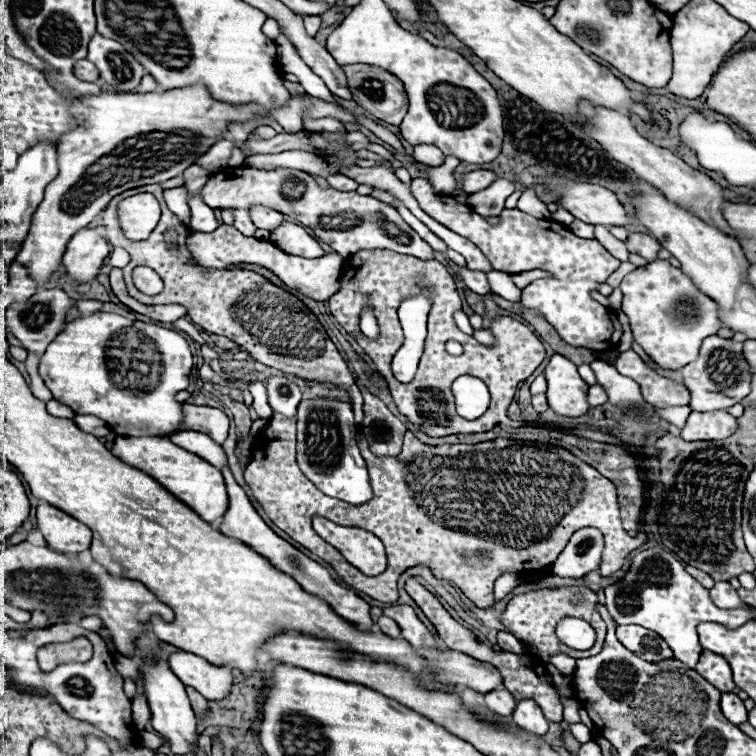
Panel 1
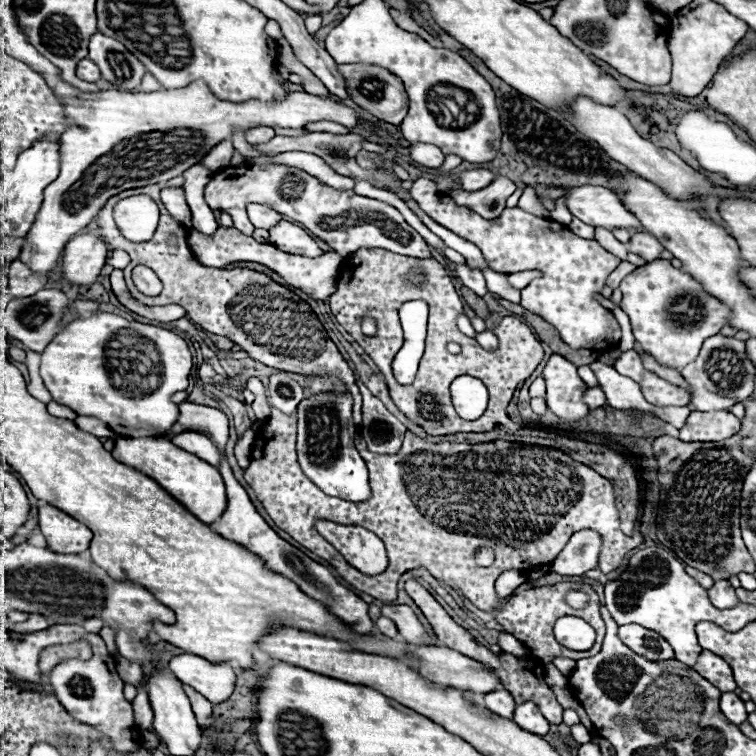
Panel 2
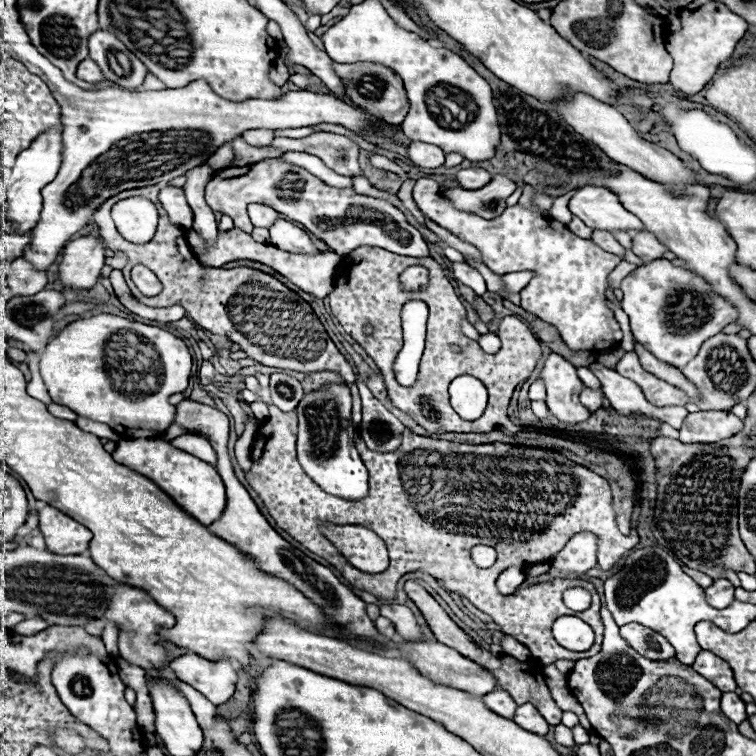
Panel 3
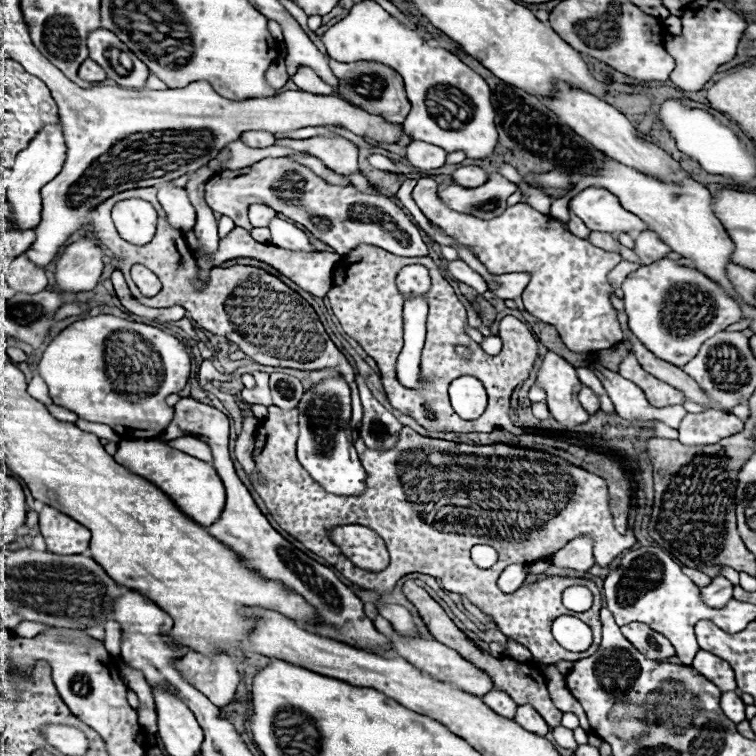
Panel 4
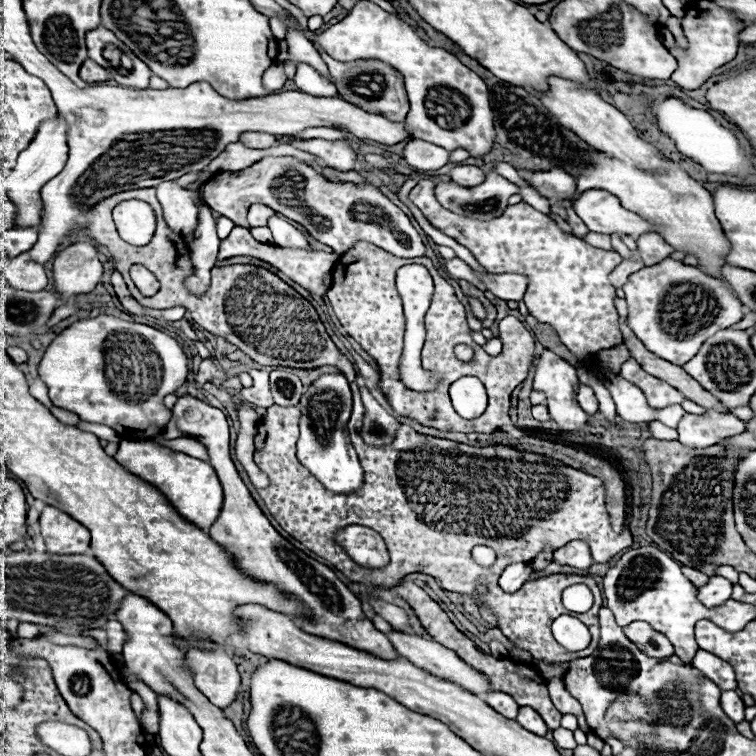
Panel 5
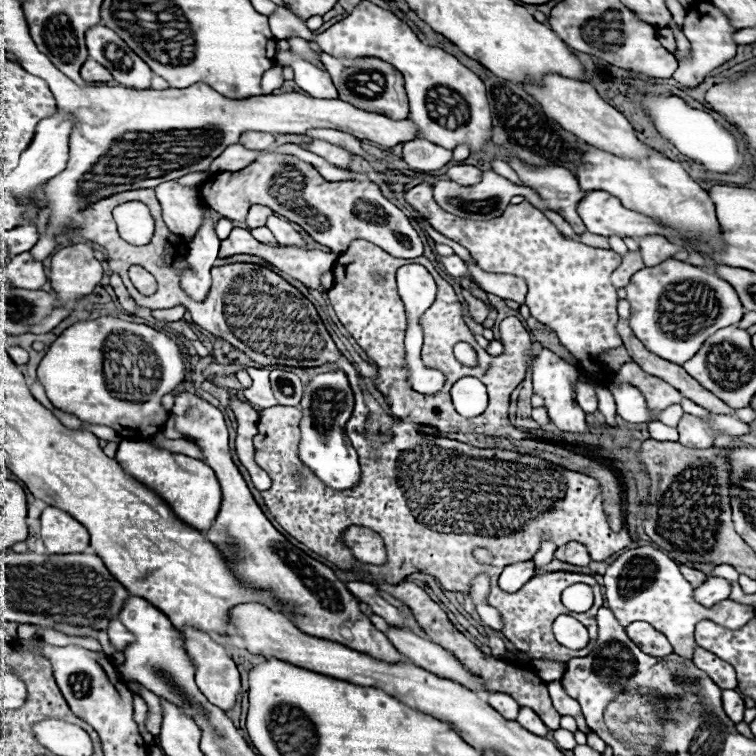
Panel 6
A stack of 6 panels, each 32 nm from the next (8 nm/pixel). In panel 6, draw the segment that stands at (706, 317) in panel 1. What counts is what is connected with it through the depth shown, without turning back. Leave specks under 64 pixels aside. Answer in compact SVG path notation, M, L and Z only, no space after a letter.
M668 258L664 262L660 262L658 266L650 266L650 268L642 268L640 272L636 272L630 278L630 284L624 286L626 290L626 300L630 302L630 328L634 330L636 338L656 356L674 362L678 366L682 366L684 362L688 362L704 344L704 340L708 336L712 336L714 332L738 324L744 316L744 306L740 304L736 292L732 292L730 284L724 284L724 280L720 280L718 276L706 272L704 268L698 266L690 266L686 262L678 262L674 258Z

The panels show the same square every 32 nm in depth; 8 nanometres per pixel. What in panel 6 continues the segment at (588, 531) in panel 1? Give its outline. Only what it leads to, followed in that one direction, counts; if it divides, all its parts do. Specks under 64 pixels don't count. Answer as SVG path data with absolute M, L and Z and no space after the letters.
M568 542L568 544L560 546L554 552L554 558L558 558L560 562L568 562L572 566L582 566L582 568L592 562L592 558L588 554L588 548L582 542Z

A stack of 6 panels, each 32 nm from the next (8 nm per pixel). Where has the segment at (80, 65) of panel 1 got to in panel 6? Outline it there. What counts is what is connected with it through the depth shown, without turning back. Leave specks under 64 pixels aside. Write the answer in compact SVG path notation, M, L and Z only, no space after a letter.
M86 60L86 62L82 64L80 76L82 76L86 82L108 82L108 80L112 80L112 74L110 74L104 66L96 64L94 60Z

